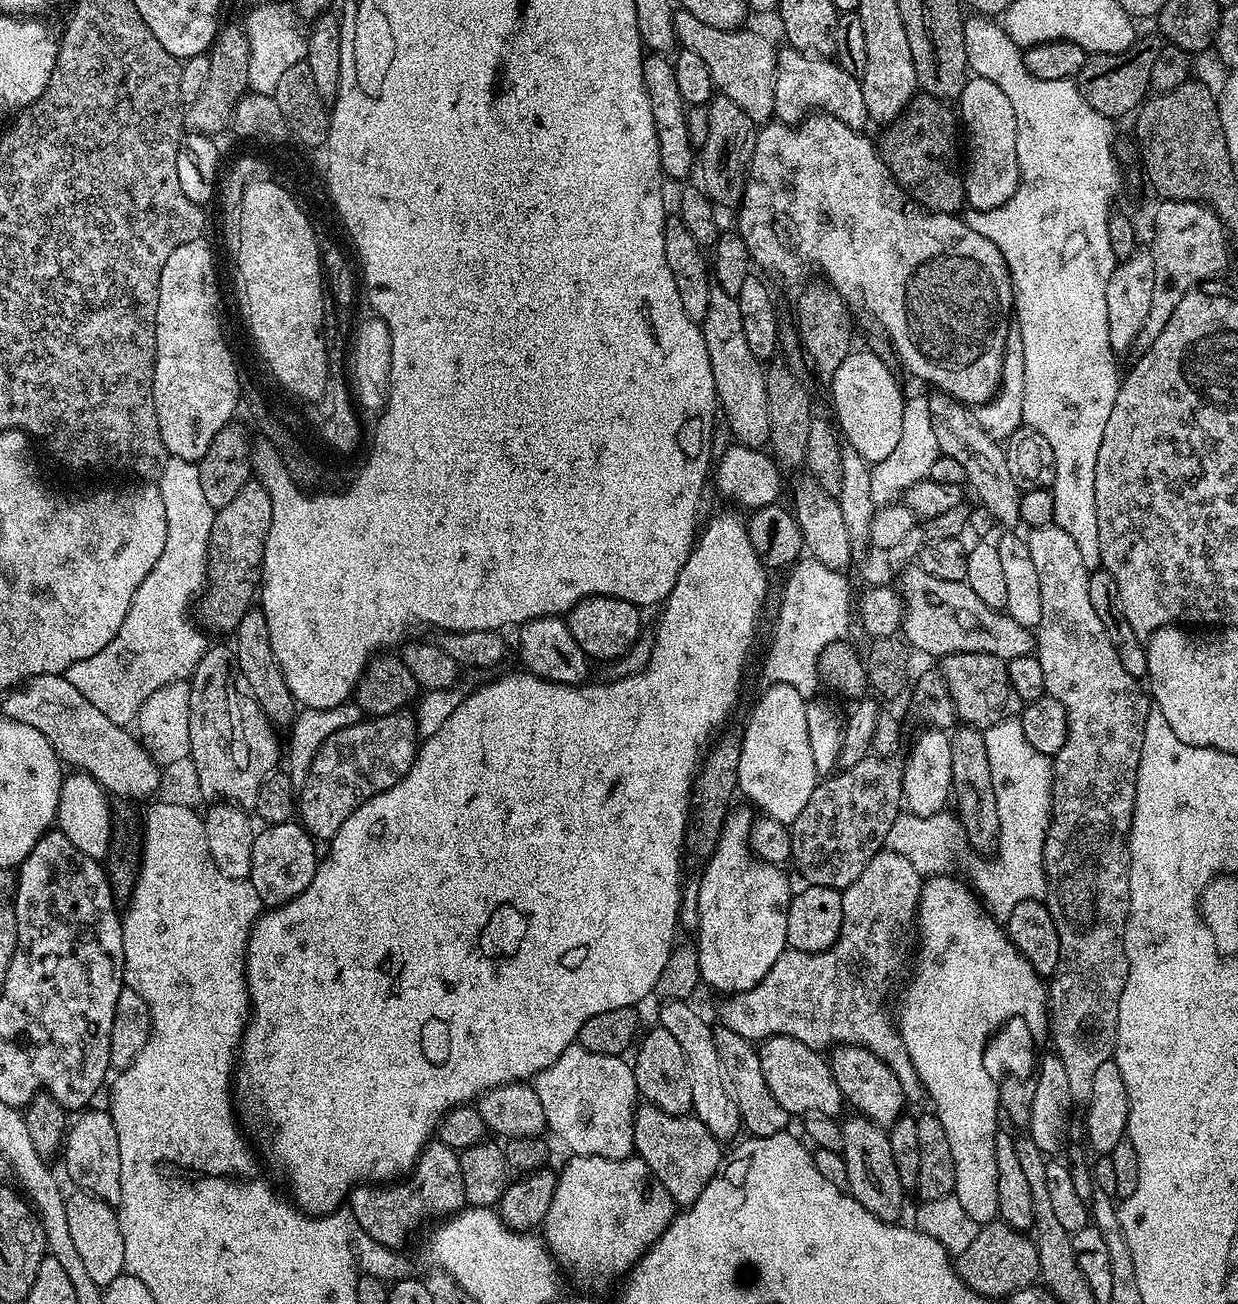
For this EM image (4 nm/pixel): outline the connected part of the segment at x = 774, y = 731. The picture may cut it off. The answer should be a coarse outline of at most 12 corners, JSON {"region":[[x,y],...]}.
{"region":[[768,684],[742,728],[736,783],[791,825],[818,783],[806,698]]}

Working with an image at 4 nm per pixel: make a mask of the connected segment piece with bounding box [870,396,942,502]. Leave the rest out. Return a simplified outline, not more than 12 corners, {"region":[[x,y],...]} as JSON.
{"region":[[925,397],[905,399],[894,454],[871,465],[876,502],[928,479],[941,455]]}

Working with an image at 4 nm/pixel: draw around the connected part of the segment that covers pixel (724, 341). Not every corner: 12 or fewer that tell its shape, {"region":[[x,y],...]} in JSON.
{"region":[[714,286],[702,321],[727,431],[770,441],[765,365],[737,297]]}

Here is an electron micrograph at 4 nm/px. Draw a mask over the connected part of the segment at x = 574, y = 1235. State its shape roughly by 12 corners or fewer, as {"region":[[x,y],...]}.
{"region":[[573,1155],[542,1239],[623,1277],[672,1223],[646,1161]]}

